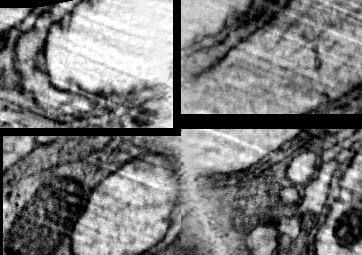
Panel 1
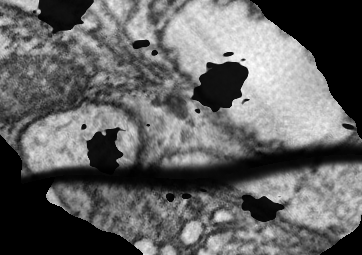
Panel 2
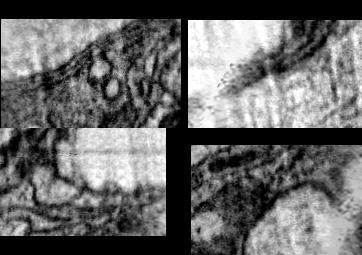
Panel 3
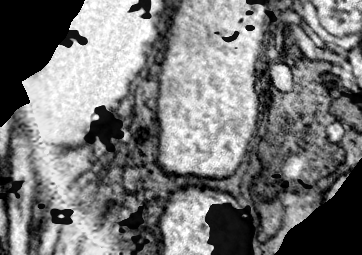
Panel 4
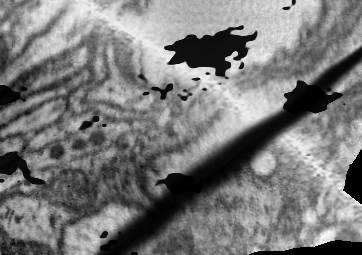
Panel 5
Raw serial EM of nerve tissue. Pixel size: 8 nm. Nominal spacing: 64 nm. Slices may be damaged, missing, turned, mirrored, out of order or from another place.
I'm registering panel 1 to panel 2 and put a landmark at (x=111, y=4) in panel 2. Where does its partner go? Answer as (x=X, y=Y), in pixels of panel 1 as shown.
(x=24, y=99)

